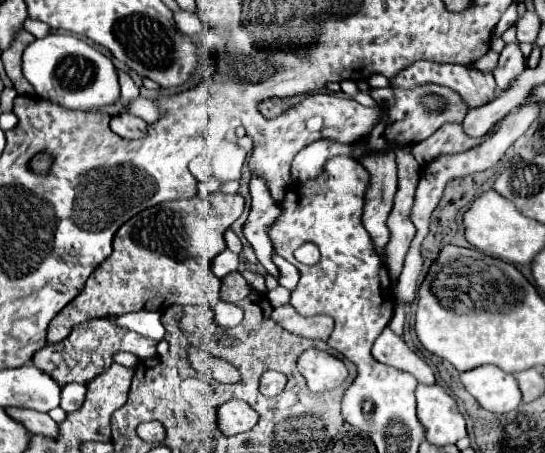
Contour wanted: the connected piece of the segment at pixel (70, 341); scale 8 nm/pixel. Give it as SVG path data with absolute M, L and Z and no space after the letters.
M94 318L90 322L76 326L66 340L58 342L58 344L46 344L42 350L38 350L34 354L32 362L36 368L50 374L60 386L70 384L70 382L88 384L98 374L102 374L106 368L110 368L112 354L118 350L132 352L138 358L150 358L150 356L156 356L156 342L140 336L138 332L114 326L108 318Z

